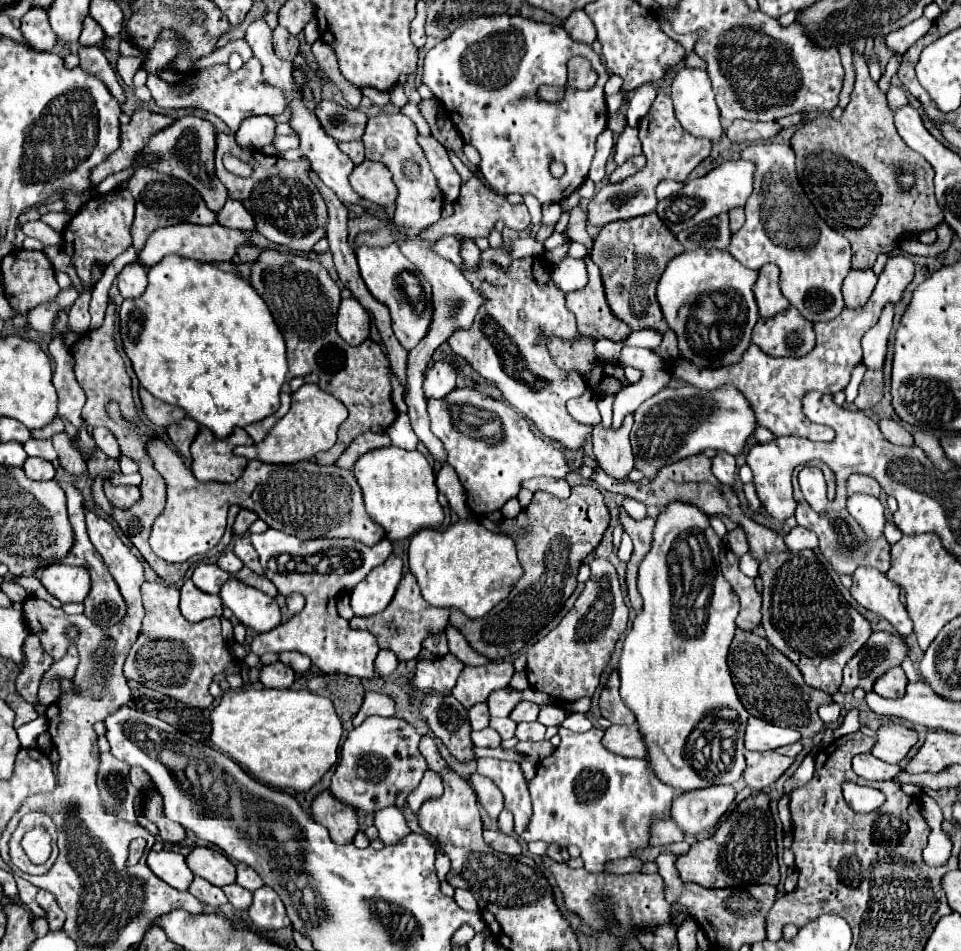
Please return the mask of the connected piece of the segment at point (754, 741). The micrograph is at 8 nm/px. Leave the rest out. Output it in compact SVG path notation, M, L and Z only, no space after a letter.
M758 717L748 719L746 727L746 749L748 751L772 751L782 745L790 745L800 741L800 733L790 727L778 727L772 723L766 723Z

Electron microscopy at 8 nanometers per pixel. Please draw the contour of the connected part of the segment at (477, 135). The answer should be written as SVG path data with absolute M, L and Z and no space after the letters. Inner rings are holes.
M488 15L464 23L426 53L422 73L422 81L444 105L464 143L472 145L480 153L482 161L478 169L484 181L502 195L532 193L538 201L548 199L540 203L560 203L562 199L570 197L588 177L596 137L606 129L608 121L608 109L604 101L604 83L608 77L608 69L602 65L600 57L592 51L590 45L574 41L562 27L538 23L520 15ZM574 55L588 57L592 67L598 71L598 83L590 91L572 89L566 83L566 63ZM540 85L564 87L564 99L556 103L542 101L538 97ZM554 159L564 161L566 165L566 173L560 179L552 177L548 169L550 161Z

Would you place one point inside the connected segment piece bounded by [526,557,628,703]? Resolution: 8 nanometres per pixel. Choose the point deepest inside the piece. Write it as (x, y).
(567, 664)

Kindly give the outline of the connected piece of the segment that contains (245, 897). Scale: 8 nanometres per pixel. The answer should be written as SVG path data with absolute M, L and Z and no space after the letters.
M232 883L232 885L226 885L222 887L228 901L236 907L236 909L248 909L250 903L252 903L252 893L248 893L244 887L240 887L238 883Z

